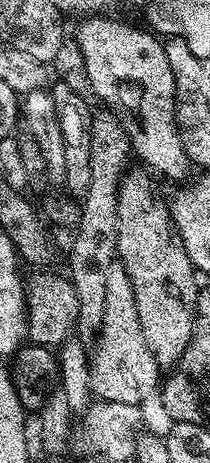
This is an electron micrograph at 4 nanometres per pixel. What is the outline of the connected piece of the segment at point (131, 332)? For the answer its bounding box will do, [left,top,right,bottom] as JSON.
[89,262,160,407]

